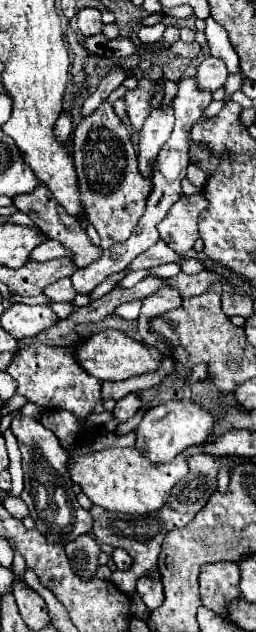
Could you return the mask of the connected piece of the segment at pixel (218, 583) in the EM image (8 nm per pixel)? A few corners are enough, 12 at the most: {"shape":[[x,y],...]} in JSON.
{"shape":[[236,562],[204,564],[200,598],[226,616],[228,600],[240,596]]}

